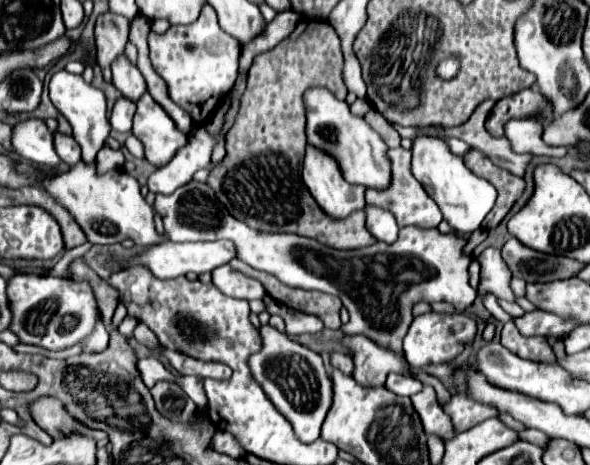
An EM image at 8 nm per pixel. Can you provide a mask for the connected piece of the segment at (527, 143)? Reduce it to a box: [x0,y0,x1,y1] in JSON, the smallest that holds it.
[504,116,566,156]

